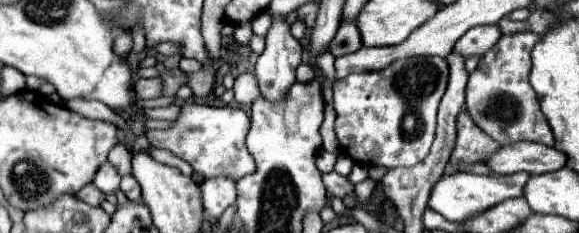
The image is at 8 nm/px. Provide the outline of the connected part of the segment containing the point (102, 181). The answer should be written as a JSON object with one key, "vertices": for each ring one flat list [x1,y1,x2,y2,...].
{"vertices":[[103,163,93,179,93,185,101,191,101,193,117,193,119,191,119,173,115,169,111,169,109,163]]}

